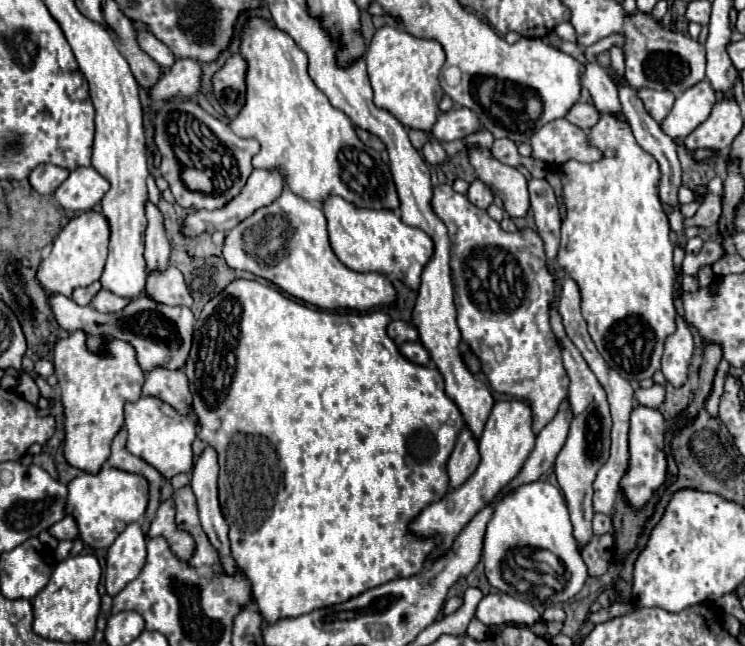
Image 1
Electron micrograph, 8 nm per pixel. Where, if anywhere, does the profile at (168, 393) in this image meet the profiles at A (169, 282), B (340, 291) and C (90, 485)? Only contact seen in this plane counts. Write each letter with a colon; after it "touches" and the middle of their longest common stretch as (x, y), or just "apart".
A: apart
B: apart
C: apart

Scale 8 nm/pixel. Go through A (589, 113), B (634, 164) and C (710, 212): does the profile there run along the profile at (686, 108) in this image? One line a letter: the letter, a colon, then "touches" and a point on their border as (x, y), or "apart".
A: apart
B: apart
C: apart

